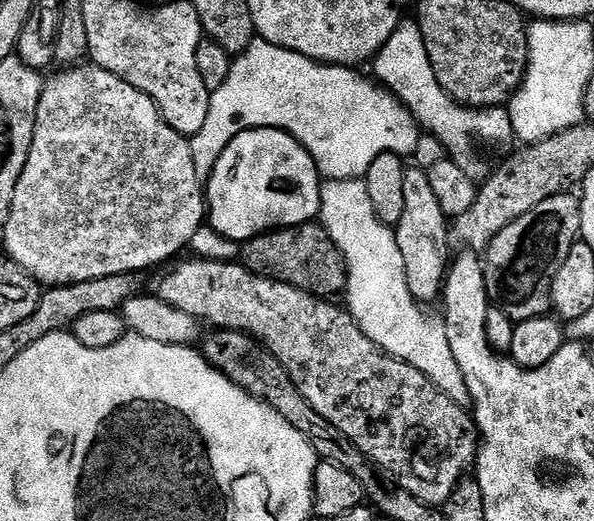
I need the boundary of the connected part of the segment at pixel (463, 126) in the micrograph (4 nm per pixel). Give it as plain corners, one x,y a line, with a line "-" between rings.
414,19
401,20
393,35
373,58
372,64
375,78
403,102
425,132
432,131
449,152
447,154
451,160
458,163
474,179
481,178
486,171
480,165
479,159
472,155
474,137
490,143
502,143
513,138
513,127
505,106
475,109
472,106
460,105
446,95
434,74
434,67
426,54
422,31

